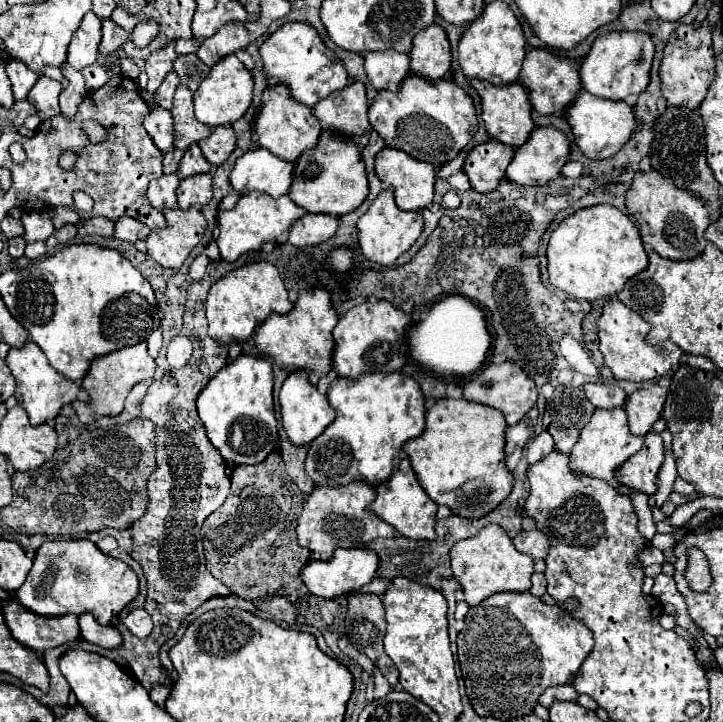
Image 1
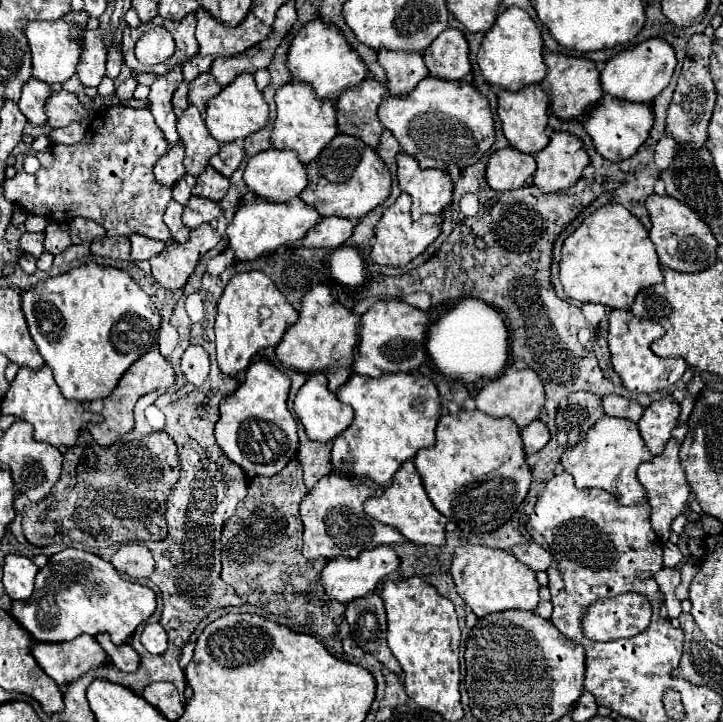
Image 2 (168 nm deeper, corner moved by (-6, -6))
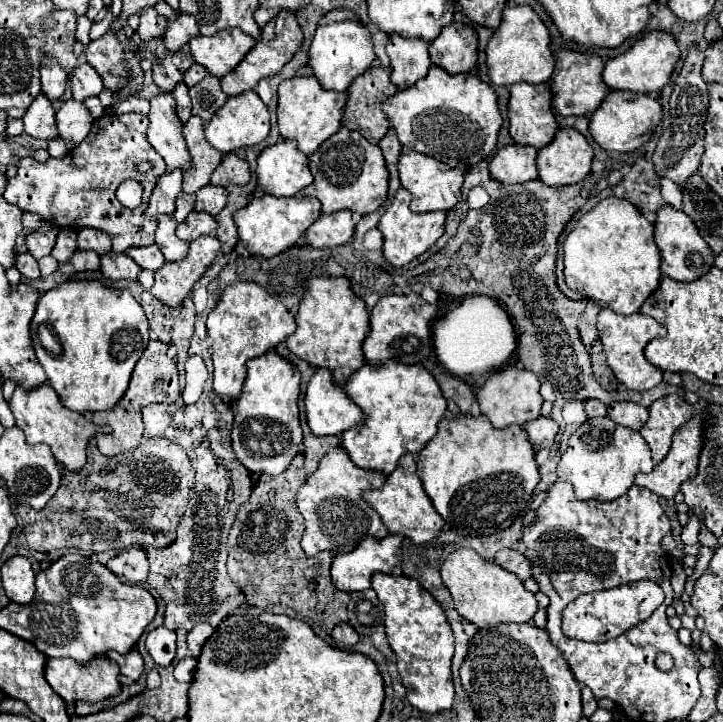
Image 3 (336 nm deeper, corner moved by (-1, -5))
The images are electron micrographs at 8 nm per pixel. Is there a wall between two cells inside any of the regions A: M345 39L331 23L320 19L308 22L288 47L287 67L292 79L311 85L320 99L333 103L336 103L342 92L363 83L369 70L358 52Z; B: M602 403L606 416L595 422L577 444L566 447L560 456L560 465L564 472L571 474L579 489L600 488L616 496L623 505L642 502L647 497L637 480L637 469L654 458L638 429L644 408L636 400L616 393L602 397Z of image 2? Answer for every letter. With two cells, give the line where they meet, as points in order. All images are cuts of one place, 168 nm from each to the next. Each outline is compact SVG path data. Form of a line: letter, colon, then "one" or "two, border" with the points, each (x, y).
A: one
B: two, border (606, 415), (630, 419), (637, 423)

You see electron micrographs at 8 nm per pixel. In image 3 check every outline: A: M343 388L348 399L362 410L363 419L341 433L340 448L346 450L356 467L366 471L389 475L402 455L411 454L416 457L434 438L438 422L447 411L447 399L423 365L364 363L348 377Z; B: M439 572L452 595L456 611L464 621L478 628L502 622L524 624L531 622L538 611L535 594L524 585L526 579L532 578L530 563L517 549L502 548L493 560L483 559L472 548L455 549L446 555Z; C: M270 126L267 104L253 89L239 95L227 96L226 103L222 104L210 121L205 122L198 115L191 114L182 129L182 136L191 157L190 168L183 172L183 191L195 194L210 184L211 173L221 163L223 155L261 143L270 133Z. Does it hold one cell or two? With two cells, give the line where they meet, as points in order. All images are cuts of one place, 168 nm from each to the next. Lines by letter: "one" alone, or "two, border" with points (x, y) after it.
A: one
B: two, border (493, 561), (503, 568), (511, 570), (523, 582)
C: two, border (205, 122), (205, 139), (222, 155)

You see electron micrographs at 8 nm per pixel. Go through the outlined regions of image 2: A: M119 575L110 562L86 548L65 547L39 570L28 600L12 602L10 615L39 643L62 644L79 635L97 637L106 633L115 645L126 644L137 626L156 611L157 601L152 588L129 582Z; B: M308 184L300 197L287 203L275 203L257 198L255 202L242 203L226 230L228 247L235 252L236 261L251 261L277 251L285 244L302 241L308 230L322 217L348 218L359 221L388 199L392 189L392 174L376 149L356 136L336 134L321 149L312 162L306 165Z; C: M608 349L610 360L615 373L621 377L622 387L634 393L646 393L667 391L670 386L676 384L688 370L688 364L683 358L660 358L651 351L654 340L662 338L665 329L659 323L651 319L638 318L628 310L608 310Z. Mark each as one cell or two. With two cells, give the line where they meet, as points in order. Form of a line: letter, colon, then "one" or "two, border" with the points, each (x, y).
A: one
B: two, border (300, 197), (311, 206), (322, 216)
C: one

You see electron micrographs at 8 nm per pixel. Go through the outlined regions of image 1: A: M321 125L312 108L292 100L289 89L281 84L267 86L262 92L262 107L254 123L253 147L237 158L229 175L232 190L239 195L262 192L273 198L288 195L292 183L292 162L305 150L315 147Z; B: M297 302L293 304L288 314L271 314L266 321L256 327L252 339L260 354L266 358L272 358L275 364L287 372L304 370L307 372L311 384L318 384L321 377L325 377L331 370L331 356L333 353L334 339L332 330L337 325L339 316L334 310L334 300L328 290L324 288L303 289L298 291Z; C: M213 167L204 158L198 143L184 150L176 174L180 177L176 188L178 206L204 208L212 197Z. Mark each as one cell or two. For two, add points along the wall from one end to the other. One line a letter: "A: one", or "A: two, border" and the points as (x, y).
A: two, border (253, 146), (264, 147), (275, 156), (291, 163)
B: one
C: two, border (211, 172), (195, 173), (180, 180)

